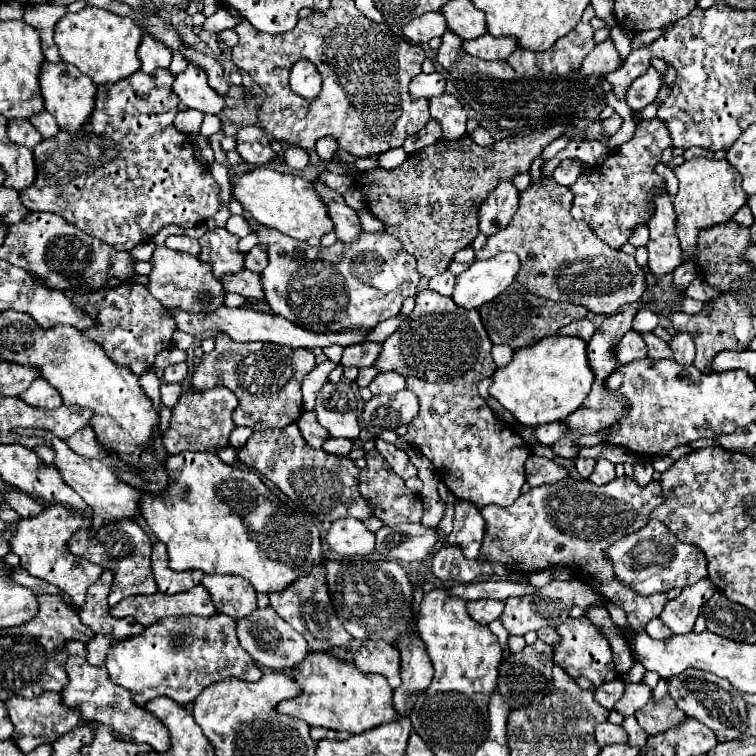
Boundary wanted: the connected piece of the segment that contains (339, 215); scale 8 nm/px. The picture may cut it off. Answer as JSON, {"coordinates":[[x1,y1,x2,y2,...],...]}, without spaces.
{"coordinates":[[314,182,314,188,330,208,328,214,336,226,334,232,336,232,338,240,340,242,356,242,360,238,360,232,364,232,358,212,354,208,350,208,338,192,326,188,322,182]]}

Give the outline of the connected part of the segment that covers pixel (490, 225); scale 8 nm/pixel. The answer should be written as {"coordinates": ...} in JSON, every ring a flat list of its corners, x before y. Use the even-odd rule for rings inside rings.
{"coordinates":[[500,182,498,188,486,198,486,202,480,206,478,220,480,220,480,234,486,238,500,232,500,228,506,228,512,216,518,208,518,196,520,192,512,182]]}

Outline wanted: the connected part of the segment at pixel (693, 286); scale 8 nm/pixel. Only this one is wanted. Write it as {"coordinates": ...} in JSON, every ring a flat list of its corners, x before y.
{"coordinates":[[696,278,686,288,685,295,706,303,715,300,718,296,722,296,722,292,718,288,710,286,702,278]]}

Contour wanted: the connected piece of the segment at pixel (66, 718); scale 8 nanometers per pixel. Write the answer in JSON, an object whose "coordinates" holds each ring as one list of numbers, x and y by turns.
{"coordinates":[[44,692,42,696,32,698,32,700,14,696,14,698,6,700,6,708,8,708,8,716,14,724,12,740,18,744,18,748,22,752,30,752,40,744,52,744,58,736,62,736,64,732,70,732,82,720,82,716,80,716,80,712,76,712,76,708,64,708,64,704,60,704,60,692]]}

